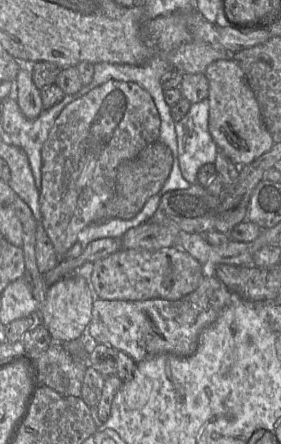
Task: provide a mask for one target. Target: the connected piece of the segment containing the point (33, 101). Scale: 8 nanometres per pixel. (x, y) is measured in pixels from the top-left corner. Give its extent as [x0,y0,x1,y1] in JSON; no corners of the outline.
[16,64,43,119]

